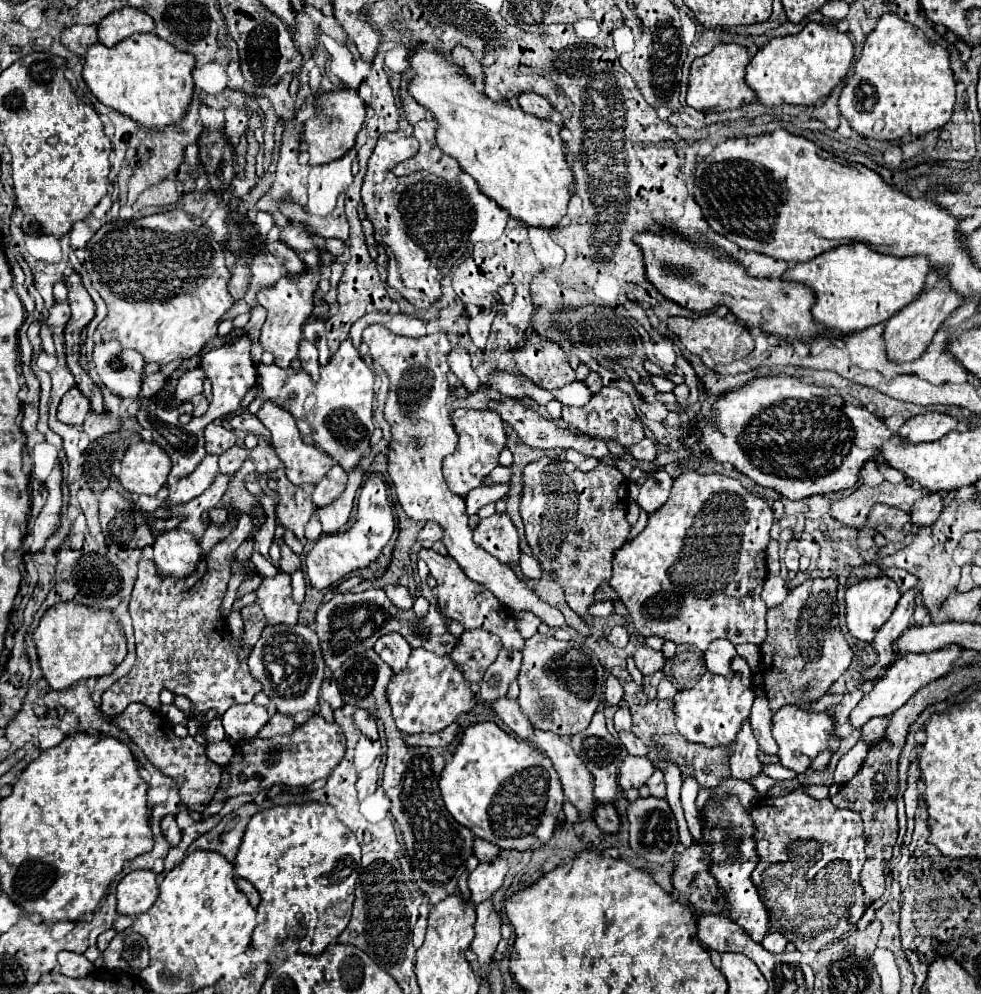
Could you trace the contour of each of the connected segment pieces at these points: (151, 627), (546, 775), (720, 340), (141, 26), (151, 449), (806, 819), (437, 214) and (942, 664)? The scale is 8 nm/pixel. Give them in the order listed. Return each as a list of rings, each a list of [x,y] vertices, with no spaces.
[[[241,514],[235,530],[215,544],[209,554],[205,554],[191,576],[179,580],[169,576],[163,578],[153,564],[153,554],[145,550],[145,556],[139,560],[139,572],[129,604],[137,640],[135,668],[105,690],[101,702],[103,714],[117,716],[133,702],[159,710],[159,692],[163,688],[189,698],[191,716],[215,712],[221,718],[233,704],[253,700],[253,696],[261,690],[261,684],[251,676],[247,660],[239,660],[239,654],[243,648],[251,650],[255,646],[265,628],[265,616],[261,616],[261,608],[257,608],[257,604],[241,608],[243,634],[241,640],[235,642],[227,628],[227,620],[221,616],[221,602],[231,576],[235,550],[257,530],[252,516]]]
[[[475,722],[463,730],[461,742],[439,780],[449,814],[477,838],[503,850],[531,850],[545,844],[559,820],[563,790],[551,760],[527,742],[511,738],[495,722]]]
[[[709,314],[709,316],[701,316],[697,320],[691,320],[691,318],[679,318],[679,316],[671,316],[667,320],[667,326],[669,330],[687,346],[687,350],[691,350],[693,354],[697,354],[703,364],[707,368],[715,368],[715,364],[729,364],[733,360],[739,360],[739,358],[745,358],[753,352],[755,348],[755,340],[751,336],[751,332],[737,324],[737,322],[727,322],[725,318],[719,318],[715,314]]]
[[[121,8],[117,12],[111,12],[101,20],[97,26],[99,42],[107,46],[115,46],[119,40],[125,40],[133,32],[153,32],[153,20],[139,8]]]
[[[153,442],[131,444],[121,460],[121,486],[135,494],[157,494],[169,474],[169,456]]]
[[[797,788],[785,796],[755,806],[751,810],[751,818],[757,824],[755,840],[761,858],[751,878],[769,910],[771,930],[781,932],[783,936],[817,936],[809,941],[793,941],[801,953],[821,949],[832,940],[829,936],[833,934],[833,938],[841,938],[847,930],[853,930],[867,908],[863,888],[859,884],[859,872],[865,864],[865,836],[861,814],[853,810],[837,810],[829,798],[815,800],[805,794],[803,788]]]
[[[389,132],[385,136],[379,136],[373,154],[367,164],[367,174],[363,178],[363,206],[367,220],[371,220],[375,232],[379,232],[379,240],[385,246],[389,264],[389,278],[387,284],[395,290],[399,290],[411,304],[417,308],[429,308],[439,296],[441,296],[441,280],[443,276],[455,266],[455,262],[463,256],[469,234],[475,226],[475,212],[469,202],[469,196],[463,192],[461,184],[447,184],[439,176],[431,172],[413,172],[409,176],[393,176],[389,170],[395,168],[395,164],[413,158],[417,154],[417,140],[413,136],[401,136],[397,132]]]
[[[945,646],[943,650],[937,652],[929,652],[929,654],[909,654],[903,658],[897,658],[885,672],[883,676],[877,678],[877,682],[873,684],[873,688],[863,696],[863,700],[857,704],[857,708],[851,712],[851,726],[859,728],[863,726],[867,720],[875,718],[875,716],[891,716],[897,708],[901,708],[919,688],[923,688],[925,684],[945,676],[953,662],[961,656],[961,648],[959,646]]]

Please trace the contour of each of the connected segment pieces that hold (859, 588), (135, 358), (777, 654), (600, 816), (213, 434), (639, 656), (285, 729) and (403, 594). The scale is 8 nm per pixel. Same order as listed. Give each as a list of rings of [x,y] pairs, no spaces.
[[[889,576],[865,578],[845,592],[845,622],[851,636],[873,642],[879,628],[887,622],[901,592]]]
[[[117,340],[99,342],[93,348],[93,360],[103,384],[117,396],[135,398],[143,380],[143,356],[137,350],[123,348]]]
[[[835,576],[827,580],[805,580],[803,584],[795,586],[785,602],[773,610],[767,612],[767,628],[769,628],[769,640],[767,644],[761,646],[763,654],[763,686],[765,694],[769,700],[771,712],[779,710],[785,704],[813,704],[819,698],[827,694],[831,684],[847,670],[851,664],[853,652],[847,640],[843,638],[843,632],[839,628],[839,618],[837,618],[837,580]]]
[[[597,804],[593,810],[593,820],[603,832],[617,832],[619,816],[613,804]]]
[[[207,424],[205,428],[205,450],[213,454],[223,454],[237,442],[233,430],[223,428],[221,424]]]
[[[639,646],[633,654],[635,658],[635,664],[637,668],[641,670],[641,674],[653,674],[653,672],[659,672],[663,666],[665,666],[665,658],[661,652],[653,650],[653,648],[647,648],[647,646]]]
[[[275,714],[267,724],[265,728],[261,728],[261,732],[257,736],[261,738],[271,738],[271,736],[277,736],[277,734],[289,734],[295,730],[295,718],[291,716],[285,716],[285,714]]]
[[[387,586],[385,592],[387,592],[387,596],[391,600],[395,600],[395,604],[399,608],[405,608],[407,610],[407,608],[413,606],[413,596],[409,594],[409,590],[405,586]]]

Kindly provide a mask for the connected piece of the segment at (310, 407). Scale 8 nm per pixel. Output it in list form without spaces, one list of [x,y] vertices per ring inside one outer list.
[[[345,340],[331,356],[329,364],[321,366],[321,376],[315,382],[305,370],[277,368],[275,364],[257,364],[257,384],[263,388],[263,398],[279,404],[293,414],[303,436],[329,454],[343,470],[359,464],[373,434],[373,382],[375,374],[361,358],[359,350]]]

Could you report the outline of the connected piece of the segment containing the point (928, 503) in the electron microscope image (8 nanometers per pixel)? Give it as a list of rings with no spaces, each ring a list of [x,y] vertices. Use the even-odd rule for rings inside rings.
[[[937,492],[927,494],[921,500],[917,500],[917,504],[913,504],[911,520],[913,520],[913,524],[929,526],[939,518],[943,508],[945,508],[945,504],[943,504],[943,494],[941,492],[939,494]]]

